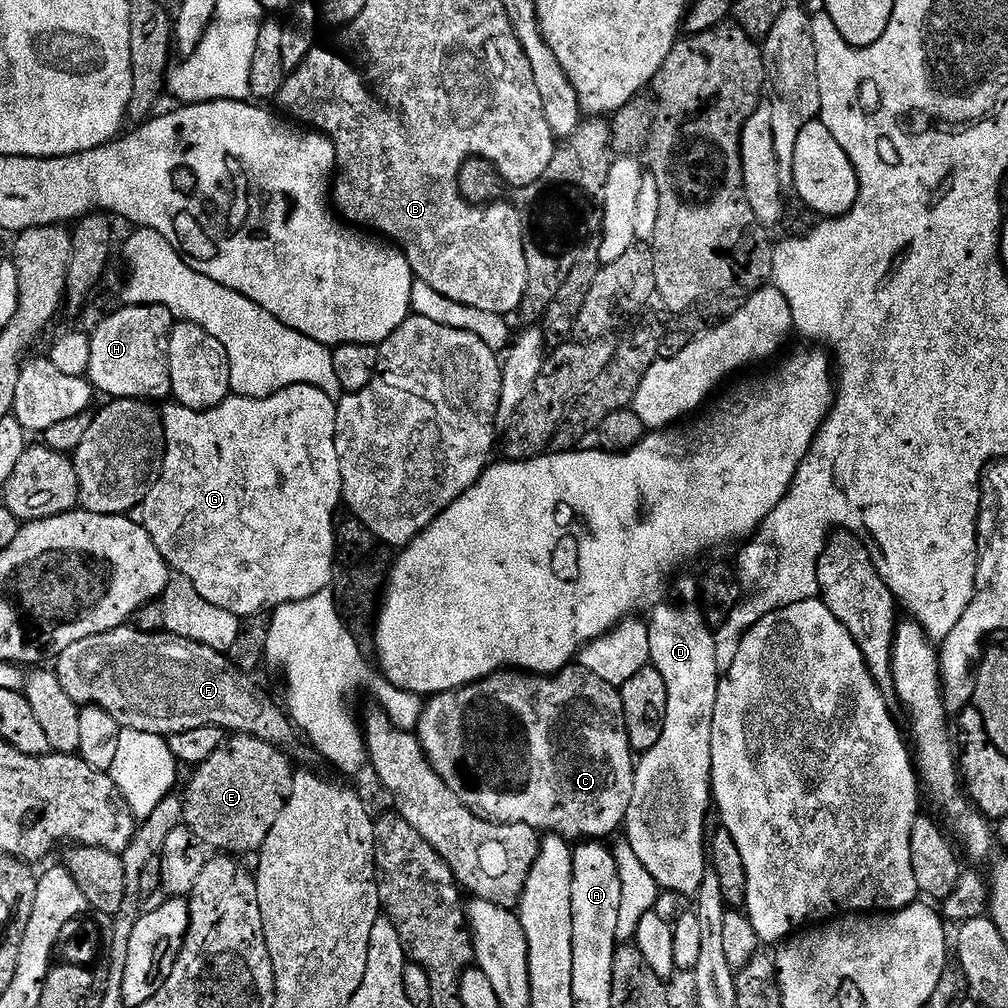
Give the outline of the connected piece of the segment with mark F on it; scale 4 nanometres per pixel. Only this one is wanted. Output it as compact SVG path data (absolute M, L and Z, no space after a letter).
M125 626L94 634L62 650L55 657L54 671L62 682L62 690L66 690L76 704L106 710L119 722L121 729L133 728L171 738L186 730L198 730L198 726L214 726L232 734L256 736L277 746L288 746L294 733L287 711L281 705L279 708L251 680L253 677L239 670L225 653L204 646L202 642L178 638L172 632L144 632L135 626Z

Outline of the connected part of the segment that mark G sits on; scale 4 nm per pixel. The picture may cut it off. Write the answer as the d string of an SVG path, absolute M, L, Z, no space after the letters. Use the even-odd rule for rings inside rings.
M295 384L275 392L272 396L227 396L223 402L213 408L199 412L175 402L163 405L164 417L164 465L160 471L160 483L154 485L150 494L146 494L142 505L142 523L150 534L154 546L158 546L158 554L168 564L173 573L190 578L194 588L202 598L230 610L235 616L245 616L267 613L282 604L296 602L308 598L329 587L334 580L332 567L338 561L336 551L336 507L342 504L342 470L338 462L336 449L336 405L333 397L327 396L322 390L305 384Z

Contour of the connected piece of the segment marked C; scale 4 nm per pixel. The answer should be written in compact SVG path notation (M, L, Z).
M573 662L561 672L553 672L551 676L501 670L495 676L487 676L477 684L468 684L455 692L438 692L435 696L427 697L414 731L430 766L434 766L434 770L450 786L450 790L460 795L464 804L479 812L485 820L492 820L496 824L525 824L544 834L563 836L569 842L580 842L608 838L604 836L611 832L619 833L626 818L626 810L630 810L630 798L634 798L636 760L624 725L622 698L617 685L602 682L602 678L590 674L579 663Z

